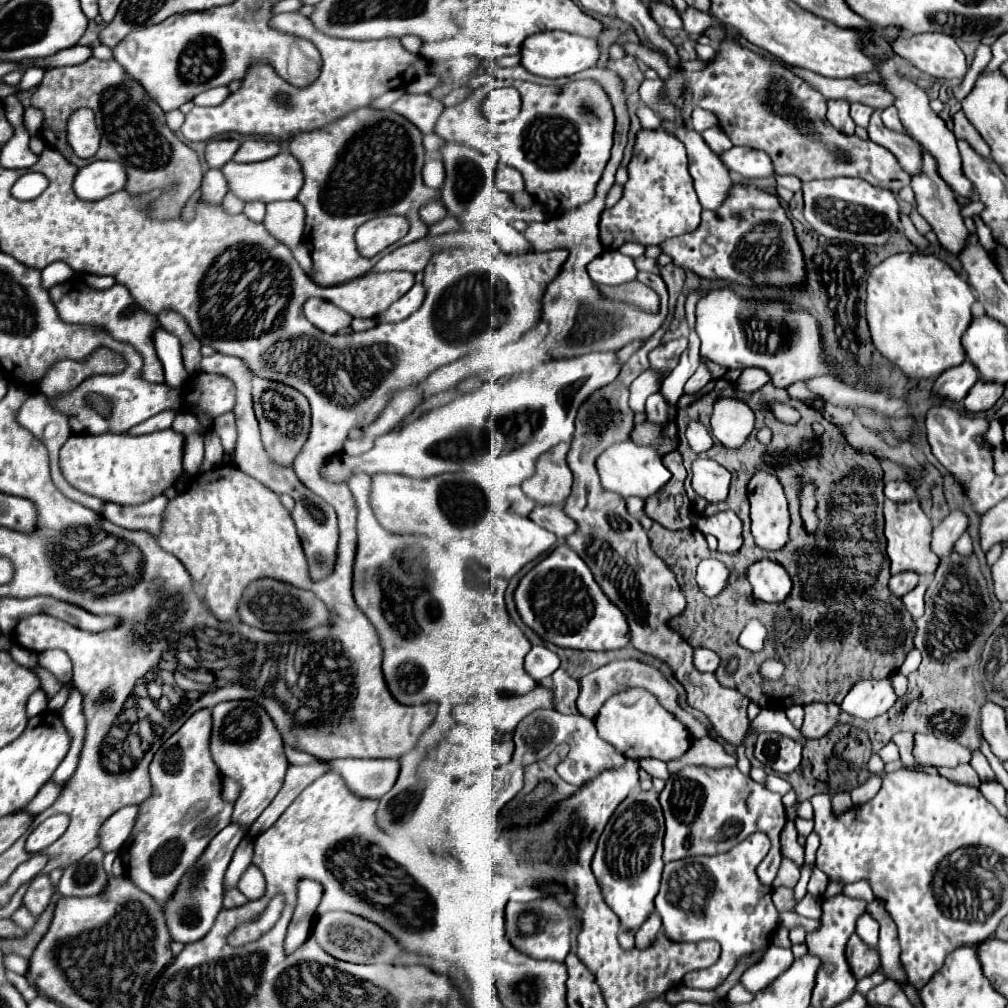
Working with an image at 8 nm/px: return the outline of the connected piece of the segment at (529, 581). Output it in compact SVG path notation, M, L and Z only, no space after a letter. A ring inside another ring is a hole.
M567 545L555 547L519 583L515 603L521 619L545 641L557 647L589 647L591 651L623 649L629 643L625 613L609 601L595 583L585 561Z

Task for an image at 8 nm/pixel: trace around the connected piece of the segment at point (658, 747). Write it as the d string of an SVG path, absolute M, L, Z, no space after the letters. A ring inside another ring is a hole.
M629 687L609 697L595 717L595 727L601 739L611 743L629 759L651 757L667 763L681 757L691 745L691 733L687 727L677 717L673 717L673 713L663 709L653 693L641 687Z

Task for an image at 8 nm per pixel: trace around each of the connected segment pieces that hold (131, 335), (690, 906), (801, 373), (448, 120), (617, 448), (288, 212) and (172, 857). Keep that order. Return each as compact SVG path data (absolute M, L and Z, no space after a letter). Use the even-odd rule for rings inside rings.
M71 277L69 281L55 285L53 289L49 289L49 295L59 311L59 317L67 323L83 323L83 325L97 325L97 327L105 327L115 339L119 341L127 341L131 343L141 355L143 355L143 379L151 381L151 383L163 383L163 365L155 355L155 347L153 347L153 333L157 331L159 323L157 323L157 315L147 313L145 309L141 309L129 289L121 283L115 283L109 289L95 289L89 287L83 277Z
M753 833L729 853L713 857L685 857L665 863L661 889L655 897L655 911L663 921L663 931L671 941L701 941L713 939L721 943L721 957L709 969L687 973L682 984L701 990L721 985L737 959L745 953L761 951L779 923L779 913L771 901L771 887L761 885L755 869L769 853L771 841L765 833Z
M731 287L711 289L697 303L697 333L701 339L701 355L727 369L761 367L771 375L775 387L781 389L813 377L829 375L843 379L845 375L823 343L817 319L793 301L747 300ZM761 321L765 329L763 341L759 337Z
M491 79L473 89L465 101L445 107L435 123L435 133L445 141L459 141L481 151L497 165L499 161L513 165L523 175L527 193L545 203L551 217L559 217L567 209L575 209L593 199L595 185L609 161L613 127L615 117L609 95L593 79L571 81L563 87L543 87L517 79ZM497 87L515 87L519 91L523 105L515 119L487 121L483 117L481 105L485 101L485 89Z
M631 439L617 443L617 445L609 447L605 453L601 453L601 457L597 459L597 471L601 475L601 485L607 491L615 491L623 497L633 495L633 497L641 497L641 499L655 495L671 479L671 473L661 463L661 457L657 455L657 451L651 447L635 445Z
M275 201L267 203L265 229L283 245L293 251L293 257L299 261L305 273L313 271L313 261L309 249L301 243L301 231L305 221L305 209L297 201Z
M201 709L159 747L149 767L153 795L139 805L131 843L121 849L123 865L127 865L135 885L163 903L177 891L175 887L181 883L181 877L193 869L209 841L231 823L233 805L219 795L221 773L213 763L209 739L211 709Z

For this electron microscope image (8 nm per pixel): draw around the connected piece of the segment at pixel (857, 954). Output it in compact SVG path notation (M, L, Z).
M853 935L847 943L847 961L857 979L867 977L881 967L879 951L869 949L869 945L865 945L857 935Z

